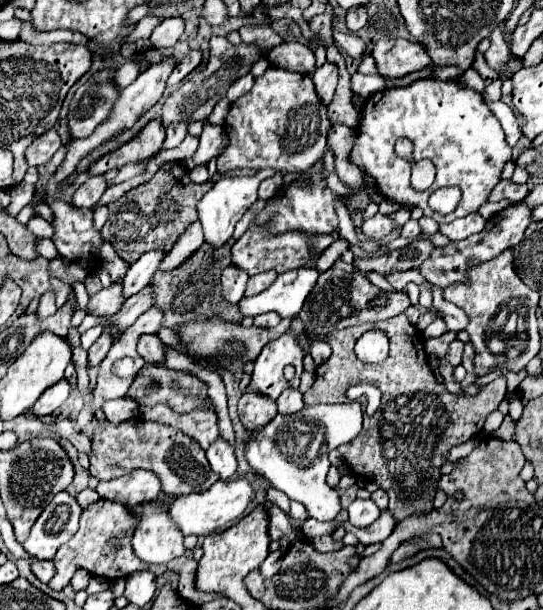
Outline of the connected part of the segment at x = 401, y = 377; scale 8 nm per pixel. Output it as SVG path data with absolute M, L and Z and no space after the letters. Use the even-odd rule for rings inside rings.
M405 314L385 322L361 324L333 332L327 340L333 354L317 368L315 384L303 394L305 406L347 402L347 388L359 382L377 386L383 392L381 408L373 418L365 416L359 436L349 444L343 444L339 452L357 478L375 482L389 494L389 510L397 522L411 514L433 510L433 494L441 478L439 468L445 464L447 452L481 434L485 418L497 410L505 398L505 376L497 376L473 396L451 394L441 382L437 382L423 350L421 334L413 324L409 324ZM367 330L383 330L391 340L391 352L379 364L367 364L355 356L353 346Z

